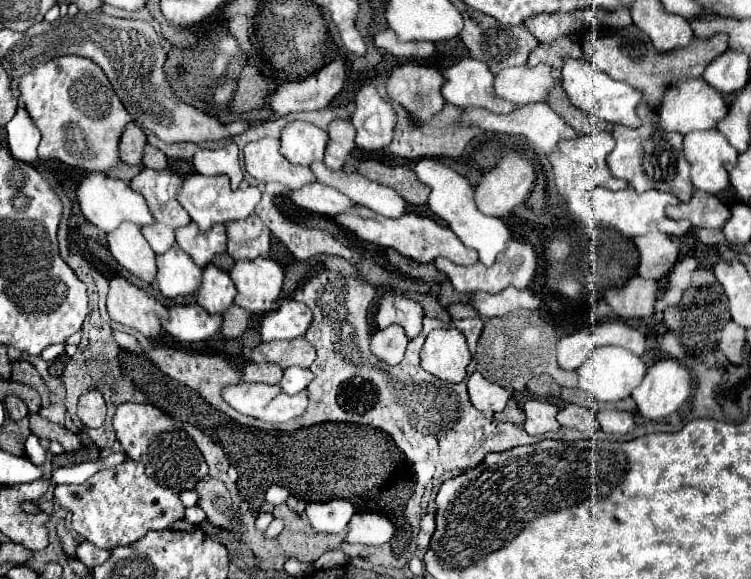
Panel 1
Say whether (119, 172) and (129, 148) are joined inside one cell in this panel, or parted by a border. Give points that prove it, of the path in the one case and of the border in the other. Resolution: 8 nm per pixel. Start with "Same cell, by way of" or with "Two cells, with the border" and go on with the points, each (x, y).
Two cells, with the border (121, 163), (142, 167)

